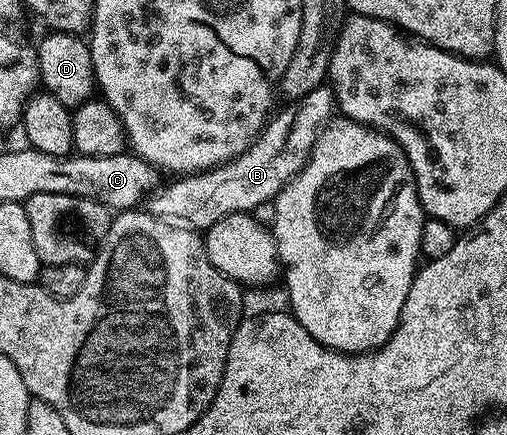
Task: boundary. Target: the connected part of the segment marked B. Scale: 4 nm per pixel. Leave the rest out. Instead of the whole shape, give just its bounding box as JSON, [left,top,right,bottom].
[144,83,336,231]

